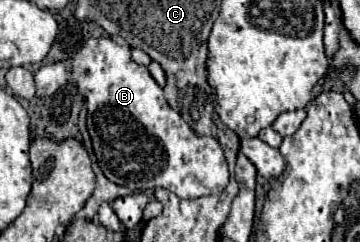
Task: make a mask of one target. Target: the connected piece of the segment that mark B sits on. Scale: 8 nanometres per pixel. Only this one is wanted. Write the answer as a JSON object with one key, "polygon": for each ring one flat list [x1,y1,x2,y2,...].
{"polygon":[[90,37,84,41,84,45,78,49,78,53,66,61,58,61,52,65,42,65,34,73,36,81,36,95,46,97,54,95,60,87,74,83,78,87,78,93,88,103,88,117,86,127,92,139,94,155,98,159,98,165,108,181,116,185,130,185,134,189,154,189,164,187,172,193,176,193,182,199,196,199,204,195,218,195,228,185,228,163,224,159,222,145,214,137,202,137,186,125,186,121,180,117,178,111,174,111,164,97,162,87,150,77,150,71,130,57,128,45,118,45,110,37]]}

